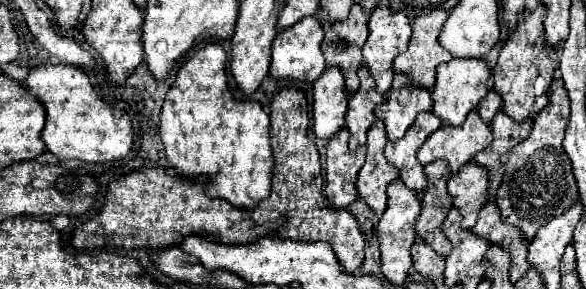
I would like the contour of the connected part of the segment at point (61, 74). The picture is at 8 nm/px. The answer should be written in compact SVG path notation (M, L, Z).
M45 62L29 68L21 86L35 94L45 108L45 128L41 130L41 140L45 142L47 152L51 152L57 160L115 162L129 154L133 144L131 118L119 106L103 102L79 66Z

